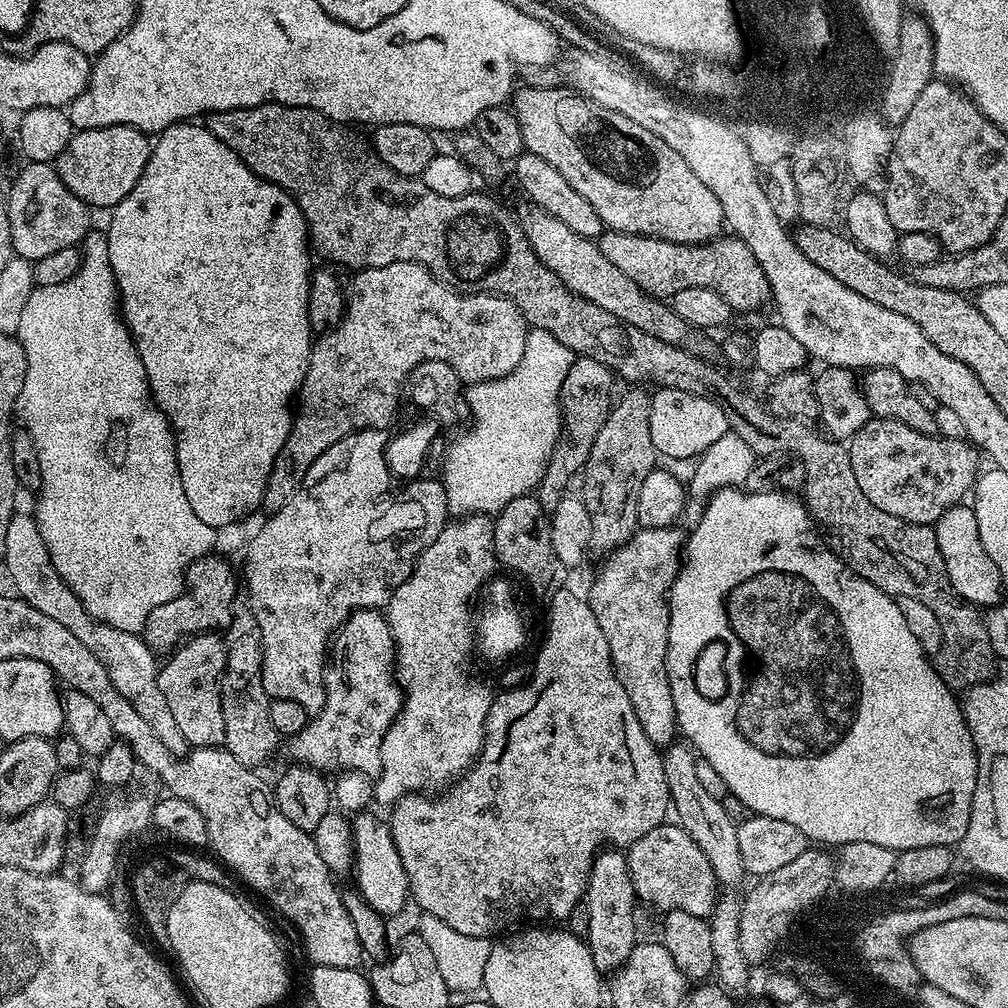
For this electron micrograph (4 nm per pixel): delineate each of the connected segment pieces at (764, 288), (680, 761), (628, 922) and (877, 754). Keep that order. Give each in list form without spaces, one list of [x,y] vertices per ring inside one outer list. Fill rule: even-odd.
[[[608,230],[599,237],[598,243],[602,254],[606,254],[606,258],[610,258],[610,262],[614,262],[614,266],[618,266],[618,270],[622,270],[627,279],[636,283],[642,291],[651,296],[670,298],[674,294],[678,294],[678,290],[690,290],[690,286],[698,286],[702,290],[714,290],[714,294],[718,294],[718,298],[725,300],[736,314],[752,312],[755,308],[762,307],[764,303],[766,305],[769,303],[768,279],[758,258],[754,258],[754,254],[750,250],[750,246],[746,246],[746,242],[736,239],[731,234],[721,235],[719,238],[703,244],[679,244],[653,236],[639,236],[629,232]]]
[[[673,742],[663,749],[662,755],[670,804],[674,809],[674,816],[676,812],[675,819],[680,827],[686,830],[686,834],[690,834],[690,838],[694,838],[694,842],[698,842],[721,885],[736,884],[740,879],[745,879],[742,854],[738,854],[736,823],[726,814],[723,803],[710,798],[710,794],[706,794],[706,789],[700,785],[697,753],[687,743]]]
[[[600,850],[592,862],[588,875],[588,888],[584,892],[583,903],[588,906],[590,914],[590,930],[586,943],[593,955],[594,966],[600,970],[620,968],[630,958],[636,948],[636,891],[632,875],[628,873],[628,858],[620,850]]]
[[[732,487],[732,488],[723,488],[723,489],[721,489],[721,490],[720,490],[720,491],[718,491],[718,492],[715,492],[715,493],[713,493],[713,495],[712,495],[712,496],[711,496],[711,497],[709,497],[709,499],[708,499],[708,501],[707,501],[707,503],[706,503],[706,507],[705,507],[705,508],[704,508],[704,509],[703,509],[703,511],[701,511],[701,512],[700,512],[700,513],[702,513],[702,514],[701,514],[701,516],[700,516],[700,521],[698,521],[698,522],[697,522],[697,524],[696,524],[696,529],[694,529],[694,530],[693,530],[693,532],[691,532],[691,531],[689,531],[689,532],[688,532],[688,533],[687,533],[687,536],[686,536],[686,547],[685,547],[685,548],[684,548],[684,549],[683,549],[683,552],[682,552],[682,563],[681,563],[681,565],[680,565],[680,572],[679,572],[679,573],[678,573],[678,574],[677,574],[677,575],[676,575],[676,580],[675,580],[675,582],[673,582],[673,584],[672,584],[672,590],[671,590],[671,592],[669,592],[669,594],[668,594],[668,653],[667,653],[667,654],[666,654],[666,670],[667,670],[667,671],[668,671],[668,681],[669,681],[669,682],[670,682],[670,694],[671,694],[671,695],[672,695],[672,697],[673,697],[673,698],[674,698],[674,710],[675,710],[675,711],[676,711],[676,722],[677,722],[677,725],[678,725],[678,732],[679,732],[679,735],[680,735],[680,736],[681,736],[681,737],[683,737],[683,739],[684,739],[684,740],[685,740],[685,741],[687,741],[687,743],[688,743],[688,744],[689,744],[689,745],[691,745],[691,747],[692,747],[692,748],[693,748],[693,749],[695,749],[695,751],[696,751],[696,752],[697,752],[697,753],[698,753],[698,756],[699,756],[699,759],[701,759],[701,760],[705,760],[705,761],[706,761],[706,762],[710,762],[710,766],[714,766],[714,770],[718,770],[718,774],[719,774],[719,775],[720,775],[720,776],[721,776],[721,777],[722,777],[722,782],[726,782],[726,786],[727,786],[727,787],[728,787],[728,790],[729,790],[729,793],[731,793],[731,795],[733,795],[733,796],[737,796],[737,797],[738,797],[738,798],[742,798],[742,802],[746,802],[746,806],[750,806],[750,810],[751,810],[751,811],[752,811],[752,813],[754,813],[754,814],[755,814],[755,815],[757,815],[757,816],[769,816],[769,817],[770,817],[770,818],[778,818],[778,819],[779,819],[779,820],[781,820],[781,821],[782,821],[782,822],[790,822],[790,826],[798,826],[798,830],[802,830],[802,834],[806,834],[806,835],[807,835],[807,836],[808,836],[808,838],[809,838],[809,841],[812,841],[812,842],[815,842],[815,843],[816,843],[816,844],[817,844],[817,845],[820,845],[820,846],[829,846],[829,845],[828,845],[828,844],[836,844],[836,845],[835,845],[835,846],[843,846],[843,845],[846,845],[846,844],[853,844],[853,843],[854,843],[854,842],[874,842],[874,846],[886,846],[886,847],[887,847],[887,848],[891,848],[891,849],[893,849],[893,850],[903,850],[903,849],[905,849],[905,848],[917,848],[917,847],[918,847],[918,846],[942,846],[942,845],[943,845],[943,844],[946,844],[946,845],[949,845],[949,846],[956,846],[956,845],[959,845],[959,843],[960,843],[960,840],[961,840],[961,839],[962,839],[962,838],[963,838],[963,837],[964,837],[964,835],[965,835],[965,834],[966,834],[966,826],[970,826],[970,810],[971,810],[971,809],[972,809],[972,803],[973,803],[973,802],[974,802],[974,786],[975,786],[975,785],[976,785],[976,779],[977,779],[977,778],[978,778],[978,762],[977,762],[977,761],[976,761],[976,747],[975,747],[975,746],[974,746],[974,742],[973,742],[973,741],[972,741],[972,732],[971,732],[971,730],[970,730],[970,729],[968,729],[968,723],[967,723],[967,722],[966,722],[966,718],[965,718],[965,717],[964,717],[964,709],[963,709],[963,707],[962,707],[962,704],[961,704],[961,701],[960,701],[960,700],[959,700],[959,699],[958,699],[958,696],[957,696],[957,693],[956,693],[956,692],[955,692],[955,691],[953,691],[953,689],[950,689],[950,688],[948,688],[948,687],[947,687],[947,686],[946,686],[946,682],[942,682],[942,678],[941,678],[941,677],[940,677],[940,675],[939,675],[939,674],[937,674],[937,673],[936,673],[936,669],[935,669],[935,667],[934,667],[934,664],[933,664],[933,661],[932,661],[932,660],[931,660],[931,659],[930,659],[930,656],[929,656],[929,653],[926,653],[926,652],[924,652],[924,651],[923,651],[923,650],[922,650],[922,646],[918,646],[918,638],[914,638],[914,634],[910,634],[910,629],[909,629],[909,628],[908,628],[908,627],[907,627],[907,626],[906,626],[906,618],[902,618],[902,610],[898,610],[898,606],[897,606],[897,605],[896,605],[896,600],[895,600],[895,599],[893,599],[893,597],[890,597],[890,596],[888,596],[888,595],[886,595],[886,593],[885,593],[885,592],[883,592],[883,591],[882,591],[882,590],[878,590],[878,586],[874,586],[874,585],[873,585],[873,584],[871,584],[871,583],[870,583],[870,582],[866,582],[866,578],[862,578],[862,577],[861,577],[861,576],[860,576],[860,575],[859,575],[859,574],[858,574],[858,573],[857,573],[857,572],[852,572],[852,571],[851,571],[851,570],[849,570],[849,569],[848,569],[848,568],[847,568],[847,566],[845,566],[845,565],[844,565],[844,562],[843,562],[843,560],[841,560],[841,559],[840,559],[840,557],[839,557],[839,555],[837,555],[837,553],[835,553],[835,552],[833,552],[833,551],[832,551],[832,549],[831,549],[831,548],[829,548],[829,547],[828,547],[828,545],[827,545],[827,543],[826,543],[826,540],[825,540],[825,537],[824,537],[824,536],[823,536],[823,535],[821,535],[821,533],[820,533],[820,532],[819,532],[819,531],[818,531],[818,528],[817,528],[817,525],[816,525],[816,524],[815,524],[815,523],[814,523],[814,521],[813,521],[813,519],[812,519],[812,517],[811,517],[811,515],[810,515],[810,513],[809,513],[809,511],[808,511],[808,509],[807,509],[807,507],[806,507],[806,505],[805,505],[805,503],[804,503],[804,501],[803,501],[803,499],[801,499],[801,497],[800,497],[800,496],[799,496],[799,495],[796,495],[796,494],[793,494],[793,493],[790,493],[790,492],[749,492],[749,491],[747,491],[747,490],[741,490],[741,489],[740,489],[740,488],[739,488],[739,487]]]

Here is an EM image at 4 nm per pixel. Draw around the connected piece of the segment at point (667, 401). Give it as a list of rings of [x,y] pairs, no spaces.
[[[657,387],[651,393],[650,442],[654,442],[657,453],[668,460],[690,460],[699,458],[708,446],[729,432],[728,419],[714,402],[685,394],[683,390]]]

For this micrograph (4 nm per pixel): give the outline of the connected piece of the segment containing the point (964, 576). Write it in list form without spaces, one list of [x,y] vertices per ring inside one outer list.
[[[958,503],[946,509],[936,520],[934,527],[938,550],[946,562],[950,586],[960,595],[960,599],[973,606],[995,606],[1001,603],[1002,585],[998,566],[994,566],[994,558],[990,558],[990,554],[986,554],[986,546],[982,546],[982,534],[978,534],[975,510],[967,503]]]

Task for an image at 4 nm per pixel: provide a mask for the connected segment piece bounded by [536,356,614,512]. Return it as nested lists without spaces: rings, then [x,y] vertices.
[[[577,357],[563,380],[560,392],[561,402],[561,436],[551,452],[551,458],[544,468],[543,478],[536,487],[536,497],[546,512],[556,508],[558,502],[567,493],[567,486],[572,478],[579,475],[589,460],[590,449],[598,436],[598,430],[608,417],[612,405],[612,380],[614,374],[604,364],[590,357]]]

